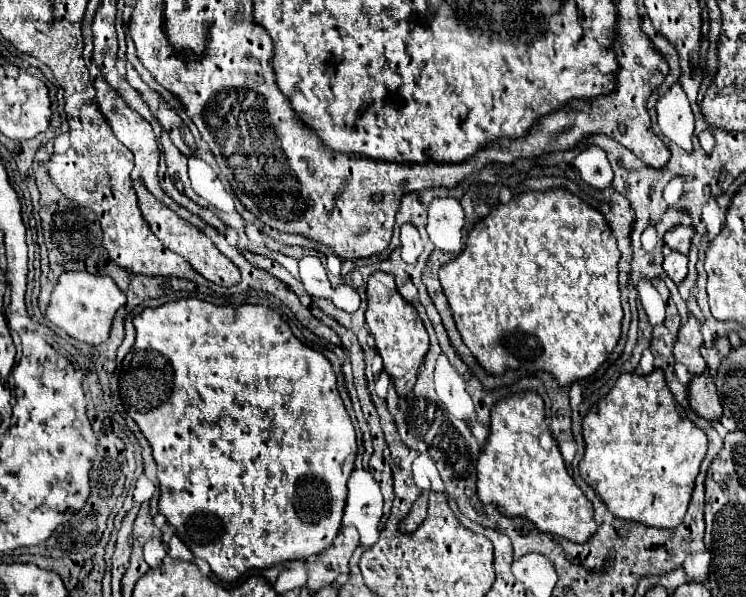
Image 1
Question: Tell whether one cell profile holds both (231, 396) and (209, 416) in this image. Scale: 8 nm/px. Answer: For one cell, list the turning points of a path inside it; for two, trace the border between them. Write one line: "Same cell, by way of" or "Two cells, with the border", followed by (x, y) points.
Same cell, by way of (219, 401)

